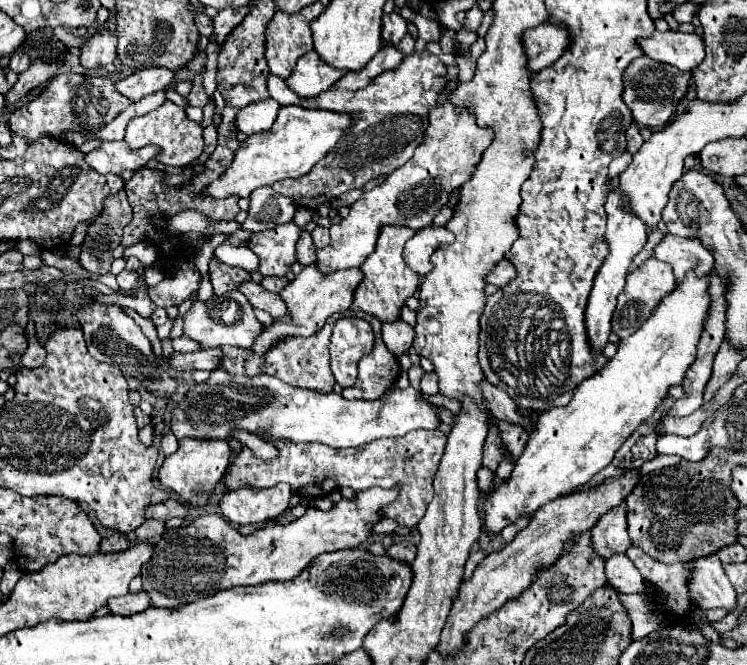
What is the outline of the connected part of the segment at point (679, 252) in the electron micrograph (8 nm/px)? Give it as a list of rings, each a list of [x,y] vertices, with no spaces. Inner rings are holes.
[[[666,234],[662,242],[654,246],[652,256],[660,262],[670,264],[678,282],[682,282],[686,272],[692,268],[698,276],[706,276],[714,268],[714,258],[710,256],[710,250],[706,250],[696,238],[680,238]]]

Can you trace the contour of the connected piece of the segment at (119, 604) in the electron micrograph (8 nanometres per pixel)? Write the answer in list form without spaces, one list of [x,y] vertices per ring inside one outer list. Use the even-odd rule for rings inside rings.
[[[138,592],[138,594],[124,594],[124,596],[110,598],[106,606],[110,608],[110,614],[132,616],[132,614],[146,610],[150,604],[148,604],[148,598],[146,598],[146,592]]]

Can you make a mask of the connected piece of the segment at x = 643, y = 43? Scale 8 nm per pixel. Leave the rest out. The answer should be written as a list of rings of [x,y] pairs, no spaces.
[[[654,32],[650,38],[638,38],[644,56],[670,64],[678,70],[692,70],[704,58],[702,38],[684,32]]]

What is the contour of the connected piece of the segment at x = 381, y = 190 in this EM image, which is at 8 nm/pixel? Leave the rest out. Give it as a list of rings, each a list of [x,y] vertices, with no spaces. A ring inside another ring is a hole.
[[[450,100],[434,106],[428,120],[430,124],[424,140],[414,150],[414,156],[374,190],[364,192],[362,198],[350,206],[350,214],[342,222],[330,226],[330,242],[326,248],[316,252],[314,262],[324,276],[342,268],[360,268],[374,252],[378,230],[384,224],[408,226],[412,230],[422,230],[424,226],[432,224],[440,208],[448,204],[448,196],[470,180],[482,160],[482,152],[494,140],[492,128],[480,128],[472,112],[466,108],[456,110]]]

